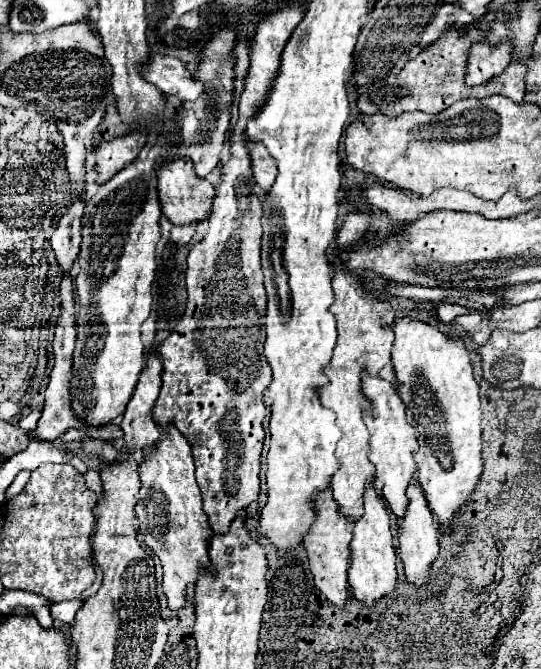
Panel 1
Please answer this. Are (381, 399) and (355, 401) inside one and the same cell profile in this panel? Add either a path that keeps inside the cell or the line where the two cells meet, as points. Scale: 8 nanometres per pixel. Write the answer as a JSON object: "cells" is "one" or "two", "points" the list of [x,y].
{"cells":"two","points":[[376,480],[375,467],[369,458],[369,431],[363,420],[363,416],[371,412],[371,402],[368,401],[363,392],[363,376],[380,376]]}

